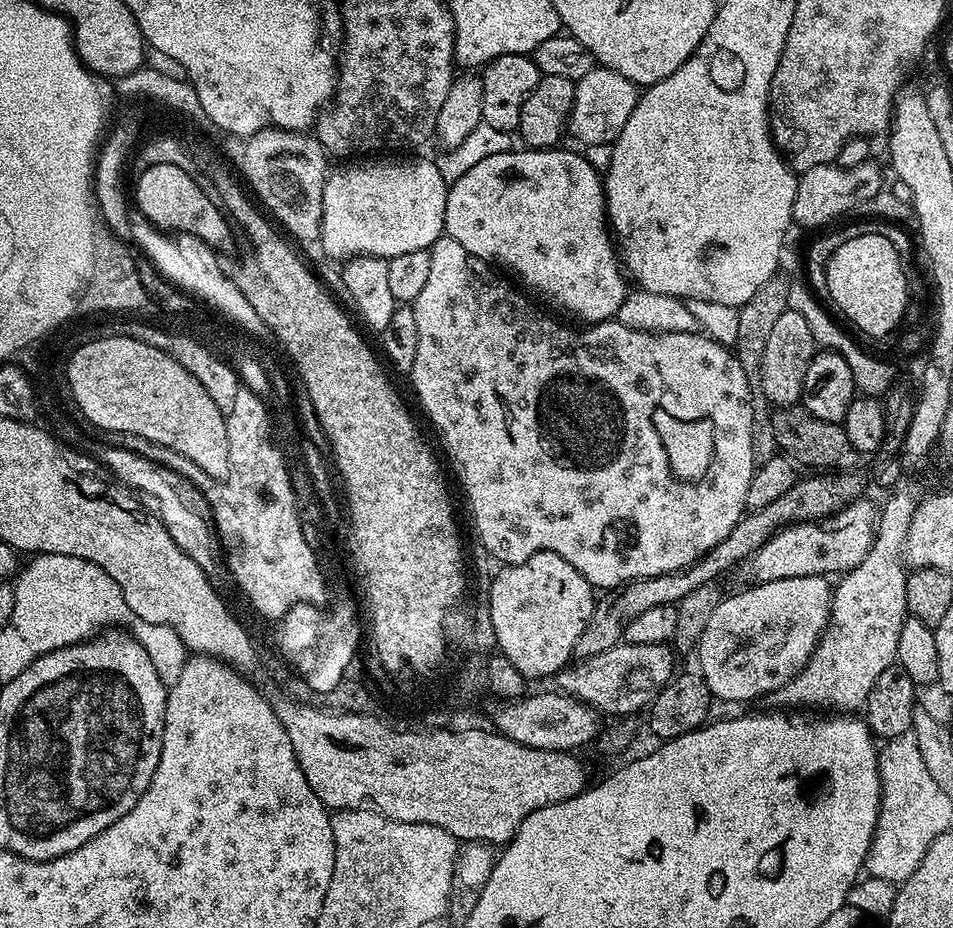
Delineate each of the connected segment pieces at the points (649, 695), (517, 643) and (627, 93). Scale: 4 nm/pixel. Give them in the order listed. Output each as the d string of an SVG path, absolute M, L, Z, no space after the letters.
M619 642L614 647L585 659L581 668L568 666L559 673L558 685L561 693L575 696L576 699L591 704L597 712L624 716L627 712L636 712L639 708L647 709L656 694L663 690L674 675L672 669L674 652L667 643L629 644Z
M535 552L526 562L510 564L499 570L501 572L497 571L492 577L492 589L489 592L489 612L499 655L505 656L514 670L521 672L529 681L539 676L555 677L573 659L575 643L591 618L594 605L592 585L556 552Z
M595 66L581 80L576 81L576 93L574 94L574 106L572 113L568 115L567 131L572 132L576 140L581 140L581 145L587 146L592 144L611 145L622 134L622 126L630 118L638 99L637 85L626 79L622 74L603 66Z

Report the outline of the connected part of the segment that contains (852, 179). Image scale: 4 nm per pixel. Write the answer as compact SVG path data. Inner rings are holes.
M833 162L799 173L792 207L793 221L804 228L820 228L823 224L838 219L851 208L859 209L866 202L866 198L874 198L874 194L881 192L885 184L879 166L872 163L865 162L856 168L845 168Z

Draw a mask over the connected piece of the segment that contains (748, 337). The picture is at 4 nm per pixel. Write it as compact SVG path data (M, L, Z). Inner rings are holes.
M777 274L759 287L754 296L741 305L738 310L738 336L732 350L743 373L746 374L749 389L749 404L752 408L752 442L751 458L755 469L761 468L770 462L770 458L777 455L774 428L771 424L772 410L761 388L761 362L763 351L766 348L767 339L770 338L772 327L778 322L778 318L788 310L788 281L787 277Z

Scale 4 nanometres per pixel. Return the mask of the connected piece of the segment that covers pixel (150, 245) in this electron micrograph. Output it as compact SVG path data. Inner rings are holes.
M132 210L129 214L129 224L132 227L131 239L136 239L135 247L151 260L157 271L161 273L176 288L191 294L197 301L205 305L213 304L220 312L225 312L236 324L245 328L247 335L252 338L264 338L269 335L268 327L258 310L253 306L248 295L244 293L243 287L235 284L226 273L220 269L216 261L217 253L205 242L194 238L185 232L169 234L156 225L150 223L147 218L139 212ZM205 300L205 302L204 302ZM208 303L208 304L207 304Z

